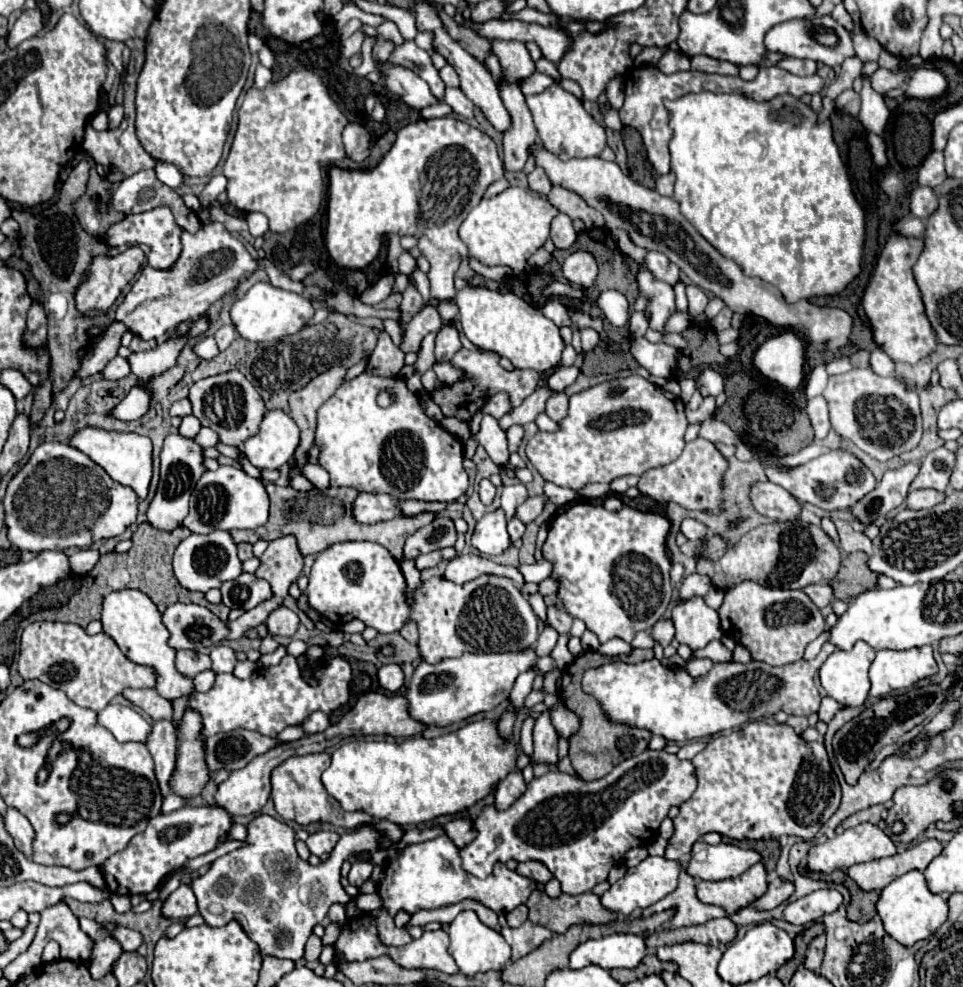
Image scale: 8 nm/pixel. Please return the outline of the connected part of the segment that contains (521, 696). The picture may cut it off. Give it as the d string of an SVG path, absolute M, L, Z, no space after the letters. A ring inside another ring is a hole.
M533 668L533 670L523 672L523 674L517 678L517 682L515 682L515 686L513 686L513 692L511 692L511 700L513 700L513 704L515 704L517 710L523 708L523 700L525 700L525 696L531 692L533 680L535 680L535 676L539 676L539 674L543 674L543 672L541 672L539 668Z

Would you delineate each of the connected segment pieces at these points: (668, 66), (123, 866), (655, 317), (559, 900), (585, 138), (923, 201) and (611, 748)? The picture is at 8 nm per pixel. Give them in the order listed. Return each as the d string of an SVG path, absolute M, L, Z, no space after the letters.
M667 50L663 54L663 58L659 60L659 70L663 74L673 74L673 72L681 72L681 70L687 70L689 68L689 58L683 54L683 52L673 52L673 50Z
M185 804L183 808L171 814L155 816L149 822L145 832L133 836L125 850L121 850L119 854L113 854L103 864L103 878L105 878L107 890L113 894L125 894L125 896L153 892L155 886L169 870L183 866L187 860L207 854L217 844L221 844L231 824L233 824L231 816L219 806L197 808L197 806Z
M647 270L637 274L637 282L639 282L639 290L651 298L651 304L647 308L651 312L649 326L655 330L661 330L665 326L667 318L675 312L673 286L655 280L653 274Z
M535 890L527 900L527 908L531 922L549 928L555 934L563 934L573 924L609 924L615 920L615 912L607 910L593 892L549 898L545 892Z
M553 84L541 94L525 96L525 104L533 114L537 134L547 150L561 158L587 158L599 156L605 148L605 130L593 120L593 116L583 108L583 104L559 84Z
M917 186L909 192L909 210L917 218L929 218L937 210L937 196L929 186Z
M587 651L579 658L575 658L573 664L563 670L563 684L561 684L559 698L571 712L577 714L579 724L581 724L579 730L569 738L569 758L571 758L571 764L573 764L577 776L581 776L583 780L597 780L597 778L607 776L613 770L613 766L619 762L617 758L623 754L623 748L631 748L631 756L635 756L635 754L641 754L643 750L647 750L647 744L651 740L651 734L647 730L609 722L605 718L605 714L601 712L599 702L581 690L581 678L587 672L587 667L596 668L609 661L607 657L597 651Z

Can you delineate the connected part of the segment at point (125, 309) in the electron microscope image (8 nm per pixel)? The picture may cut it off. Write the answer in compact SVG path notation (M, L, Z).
M209 222L197 234L181 230L183 250L171 270L155 270L145 266L129 294L115 310L115 320L123 322L127 330L141 340L155 340L167 332L177 330L181 322L199 318L215 300L247 278L259 264L249 256L245 246L227 232L219 222Z

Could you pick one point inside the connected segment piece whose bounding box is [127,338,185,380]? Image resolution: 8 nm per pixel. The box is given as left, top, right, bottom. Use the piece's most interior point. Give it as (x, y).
(147, 364)

